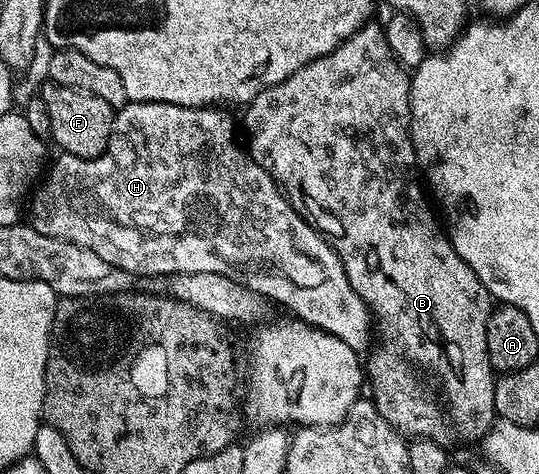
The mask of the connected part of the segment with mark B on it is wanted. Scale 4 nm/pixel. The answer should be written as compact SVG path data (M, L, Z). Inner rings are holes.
M372 20L365 23L360 30L353 32L353 36L349 36L340 46L333 48L333 52L320 58L314 58L309 64L297 68L293 76L265 88L265 92L261 92L250 102L246 107L247 138L251 141L249 153L254 162L261 164L275 177L275 183L287 195L295 211L302 218L307 219L334 248L345 268L345 276L349 276L349 284L353 284L357 296L361 296L361 300L371 312L374 325L377 327L378 342L379 338L380 342L379 351L376 354L366 355L368 358L365 358L365 374L369 379L369 386L375 389L373 401L379 409L380 416L404 436L431 438L435 442L451 444L456 434L463 442L476 441L475 443L478 443L486 438L497 421L493 400L497 372L491 367L487 347L487 317L493 309L493 299L491 293L485 288L485 284L477 280L473 268L469 268L469 264L465 264L465 260L457 256L450 237L445 233L444 227L443 230L439 227L439 222L435 219L430 204L427 203L428 195L425 193L425 186L421 181L420 171L417 169L415 149L409 129L411 125L411 74L393 56L389 48L387 31L380 23L378 26L377 22ZM403 357L412 358L413 361L428 366L435 373L435 378L439 381L440 388L443 389L443 398L447 401L447 414L433 399L415 398L415 378L411 375L410 368L405 363L399 362L399 358Z

